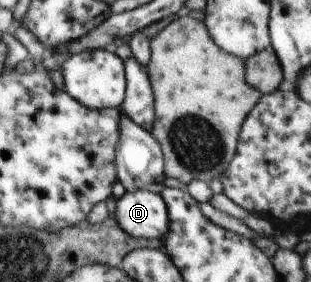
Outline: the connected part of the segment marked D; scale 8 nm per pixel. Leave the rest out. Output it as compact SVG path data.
M148 190L125 191L117 200L115 220L135 238L162 239L169 230L166 202L159 193Z

